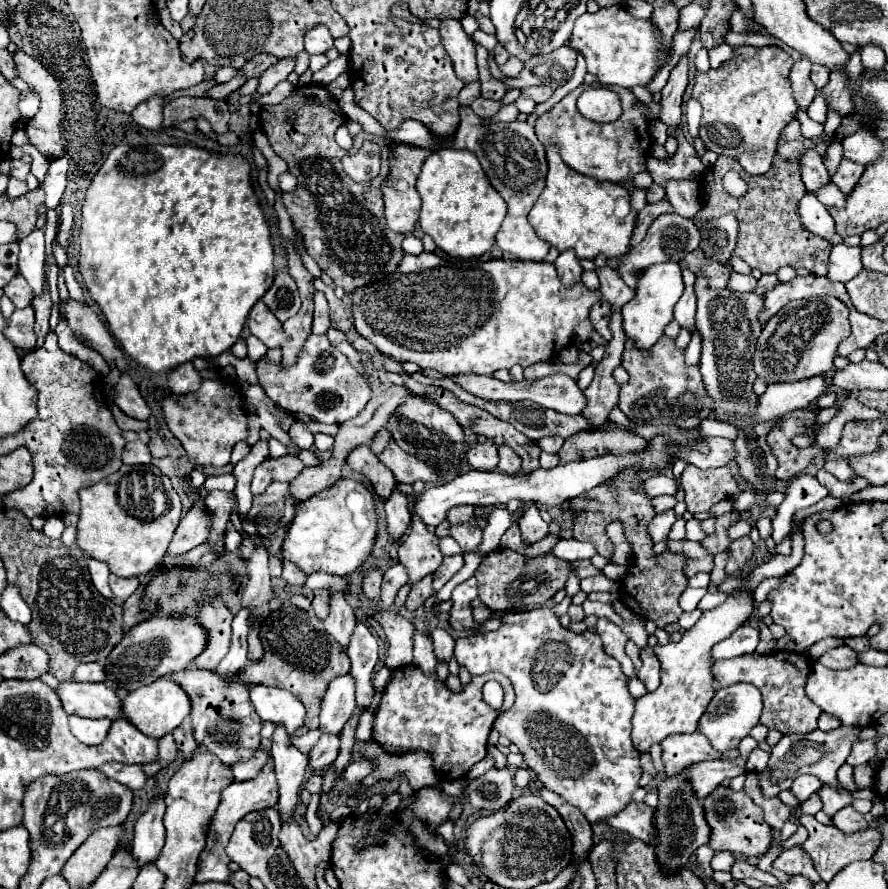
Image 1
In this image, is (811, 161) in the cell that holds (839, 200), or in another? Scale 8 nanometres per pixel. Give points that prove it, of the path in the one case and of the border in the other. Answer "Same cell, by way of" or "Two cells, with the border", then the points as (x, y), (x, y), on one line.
Two cells, with the border (815, 195), (816, 192), (820, 190), (820, 188), (826, 186), (827, 184), (830, 184), (831, 180)

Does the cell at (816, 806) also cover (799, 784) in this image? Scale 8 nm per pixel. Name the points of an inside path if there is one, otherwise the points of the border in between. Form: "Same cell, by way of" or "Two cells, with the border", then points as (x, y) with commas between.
Two cells, with the border (800, 804), (804, 802), (804, 800), (807, 800), (813, 793), (819, 791)

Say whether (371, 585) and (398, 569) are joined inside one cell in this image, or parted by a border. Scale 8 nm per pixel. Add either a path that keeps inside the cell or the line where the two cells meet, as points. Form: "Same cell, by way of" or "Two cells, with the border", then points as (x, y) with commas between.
Two cells, with the border (377, 603), (381, 596), (383, 575)

